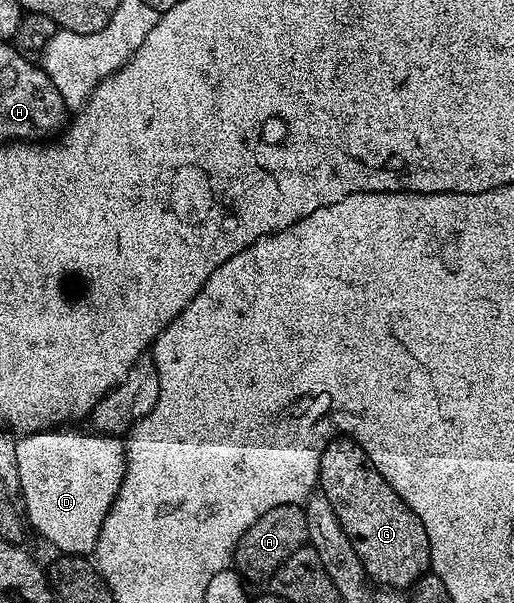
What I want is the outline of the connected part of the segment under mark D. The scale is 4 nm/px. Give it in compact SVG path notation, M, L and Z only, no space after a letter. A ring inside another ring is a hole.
M50 427L40 429L38 433L26 433L17 441L19 501L28 528L32 532L34 529L43 540L50 541L61 555L89 555L96 550L103 519L119 495L125 474L124 440L120 436L88 432L80 433L77 427Z

